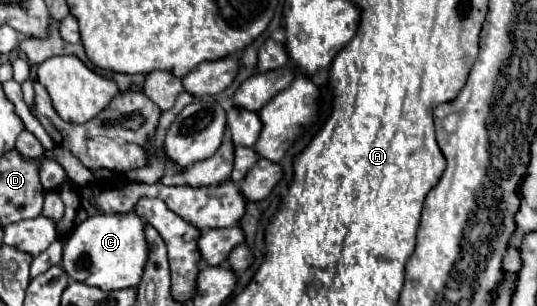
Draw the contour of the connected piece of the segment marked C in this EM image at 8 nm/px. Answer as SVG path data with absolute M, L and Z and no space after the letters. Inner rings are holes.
M134 212L128 214L94 214L86 218L64 242L64 254L62 254L62 268L72 280L78 280L82 284L100 288L100 290L122 290L122 288L136 288L138 280L142 278L142 268L146 264L146 238L144 238L144 224L134 216Z

